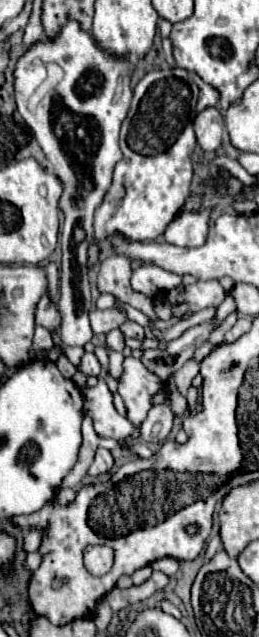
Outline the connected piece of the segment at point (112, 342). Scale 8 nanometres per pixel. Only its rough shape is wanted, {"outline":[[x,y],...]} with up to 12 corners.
{"outline":[[119,329],[105,337],[107,351],[123,351],[125,337]]}

